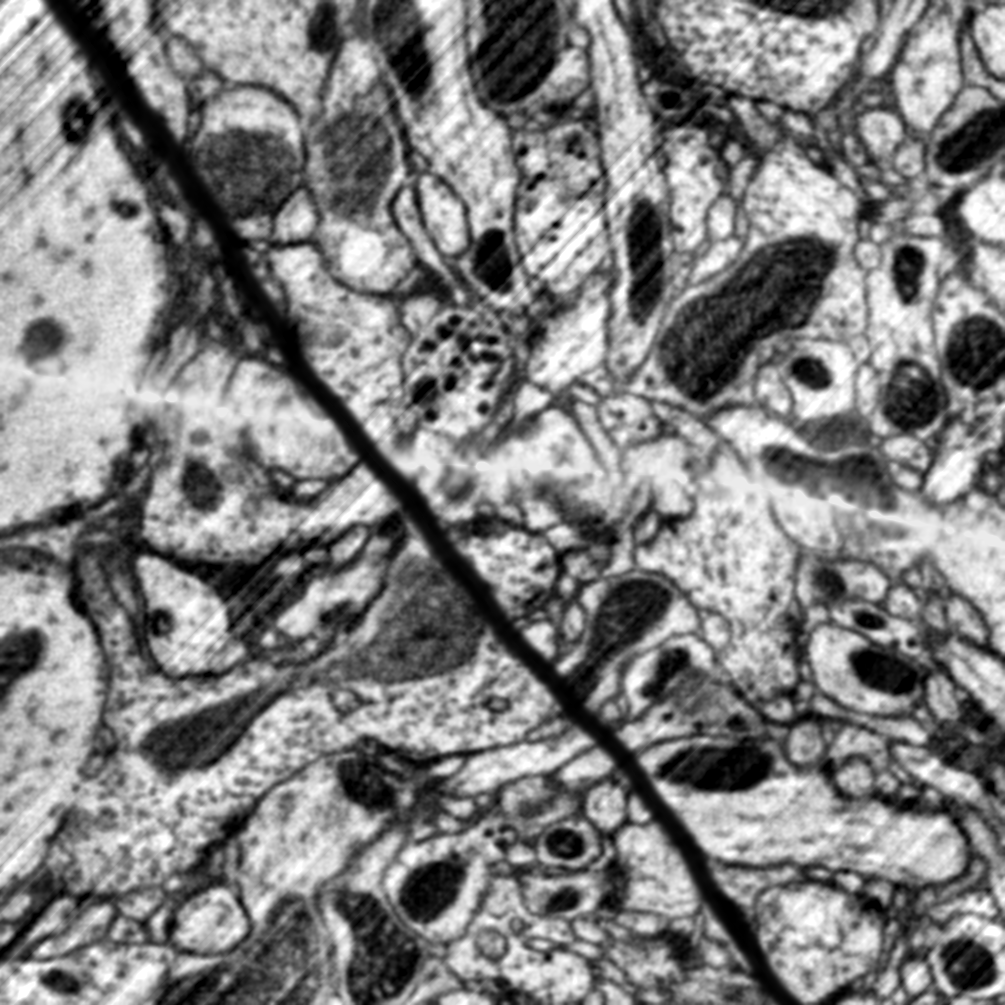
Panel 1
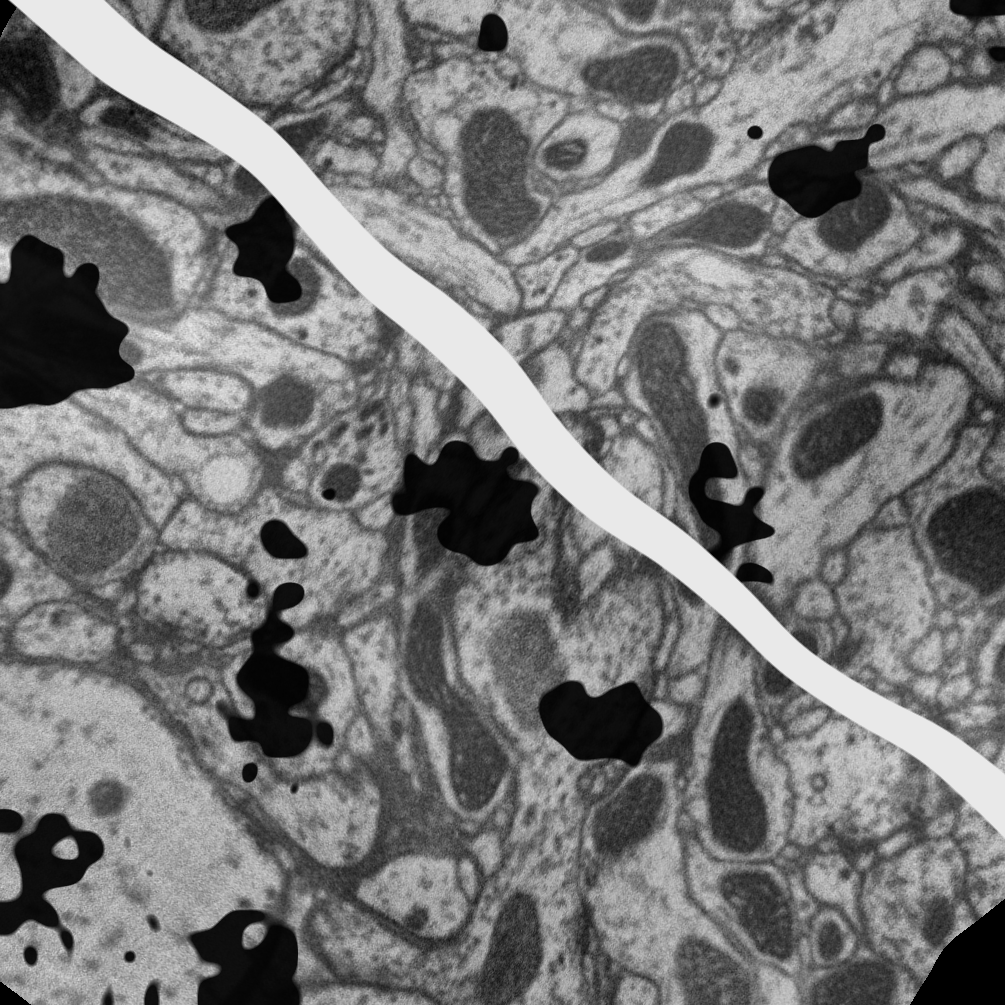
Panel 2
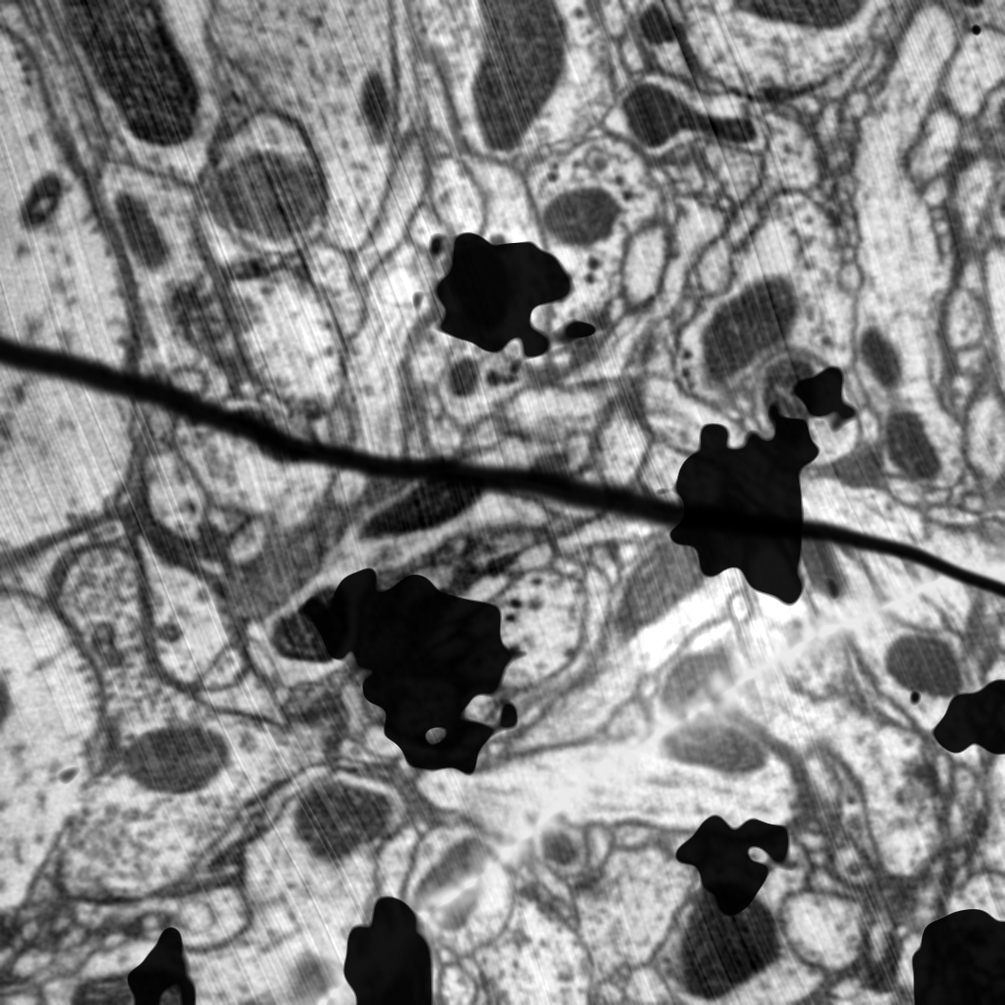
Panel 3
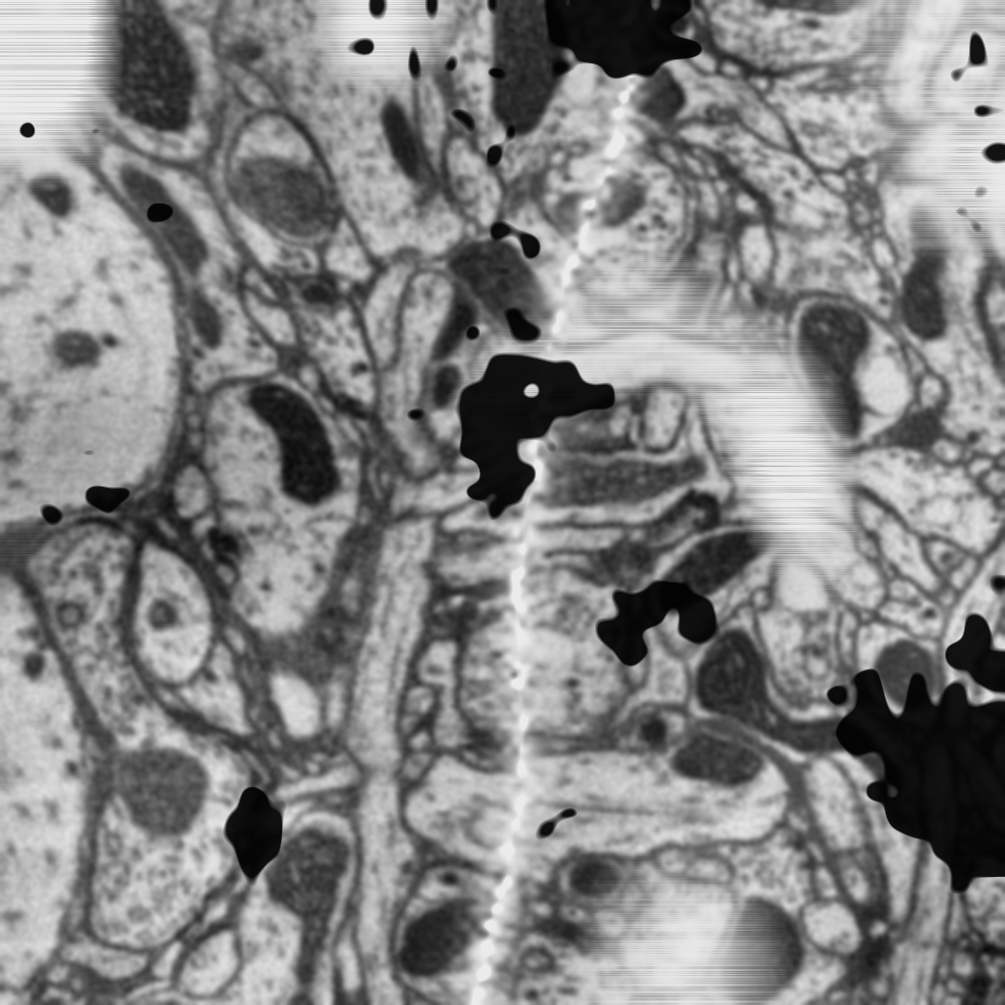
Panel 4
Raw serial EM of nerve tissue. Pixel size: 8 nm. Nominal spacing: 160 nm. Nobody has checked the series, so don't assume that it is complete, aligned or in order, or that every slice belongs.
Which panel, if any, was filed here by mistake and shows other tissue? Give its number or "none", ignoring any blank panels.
none

